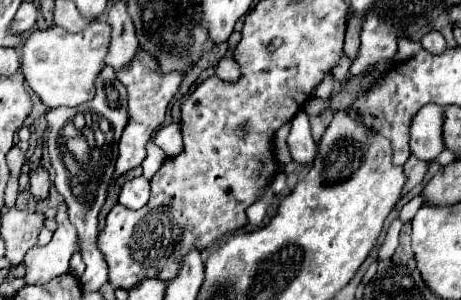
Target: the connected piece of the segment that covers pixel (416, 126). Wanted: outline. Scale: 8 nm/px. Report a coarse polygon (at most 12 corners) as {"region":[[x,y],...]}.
{"region":[[425,105],[409,127],[411,153],[433,161],[445,149],[443,107]]}

